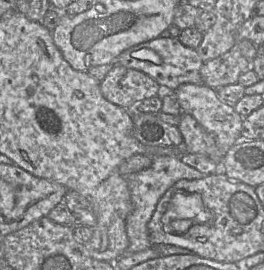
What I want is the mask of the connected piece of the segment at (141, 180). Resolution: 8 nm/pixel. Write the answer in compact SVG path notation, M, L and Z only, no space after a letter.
M165 155L157 156L152 159L152 165L149 168L124 176L128 181L132 204L132 210L126 219L126 233L129 245L124 254L134 254L152 246L147 225L158 201L170 187L181 179L192 180L200 179L205 176L204 173L185 164L176 156Z

